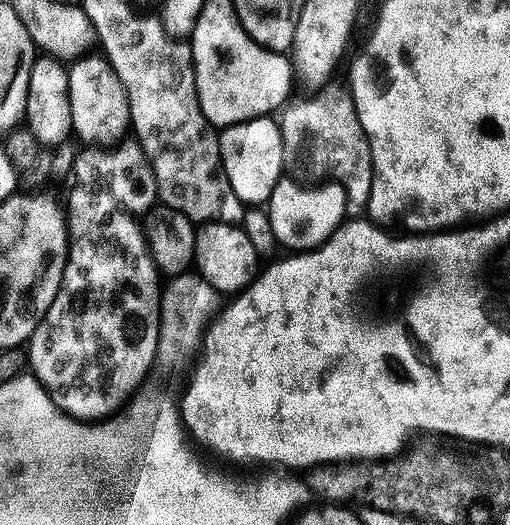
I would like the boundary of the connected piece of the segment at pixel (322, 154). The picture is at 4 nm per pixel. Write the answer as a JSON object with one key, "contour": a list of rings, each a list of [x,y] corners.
{"contour":[[[337,81],[327,83],[325,87],[315,90],[313,95],[314,99],[306,99],[295,107],[287,106],[286,116],[280,119],[280,126],[283,132],[290,133],[294,127],[296,134],[310,138],[310,155],[318,162],[319,169],[327,171],[329,178],[340,183],[346,191],[347,216],[361,216],[366,211],[366,202],[370,199],[374,166],[370,142],[354,108],[354,96]]]}

